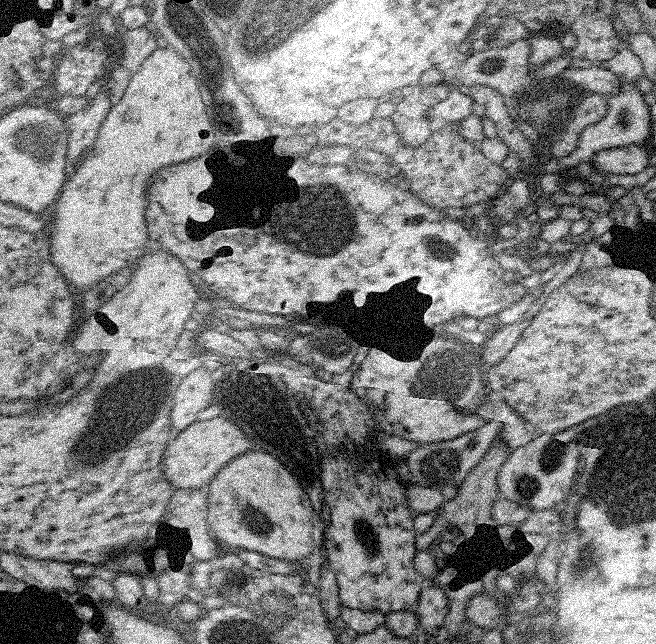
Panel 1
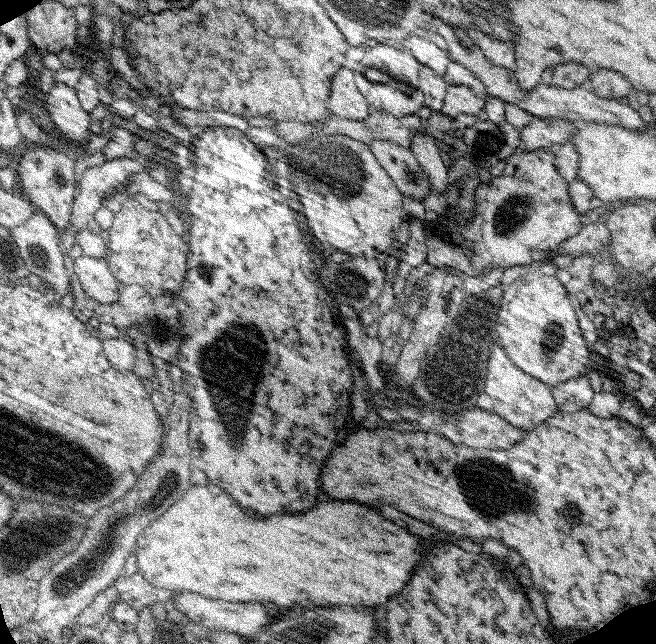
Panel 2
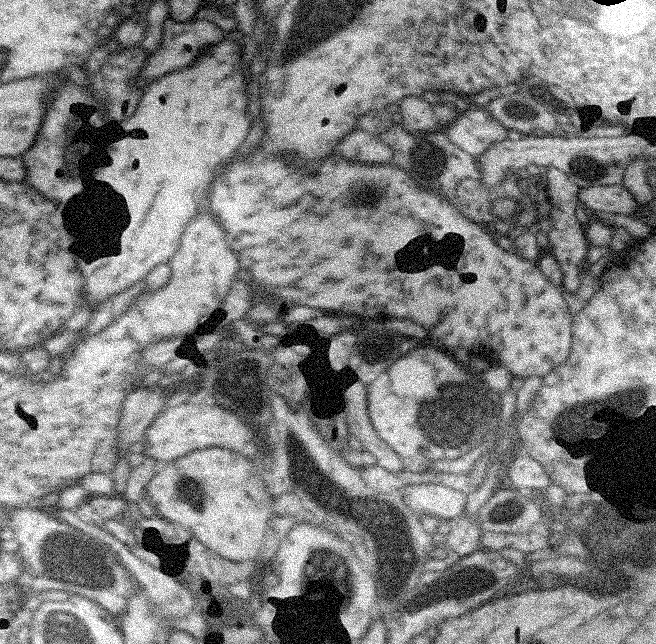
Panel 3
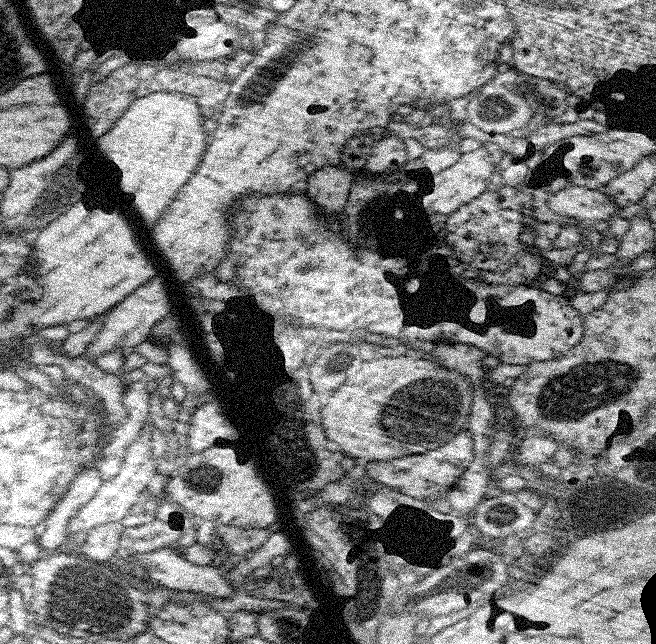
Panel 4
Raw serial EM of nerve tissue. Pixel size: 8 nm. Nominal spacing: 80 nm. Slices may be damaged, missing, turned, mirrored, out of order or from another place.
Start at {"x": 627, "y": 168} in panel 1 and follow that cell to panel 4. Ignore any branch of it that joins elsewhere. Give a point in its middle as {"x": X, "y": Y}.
{"x": 588, "y": 206}

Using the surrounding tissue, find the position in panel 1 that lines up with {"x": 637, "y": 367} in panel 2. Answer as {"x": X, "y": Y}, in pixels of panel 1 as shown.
{"x": 184, "y": 584}

